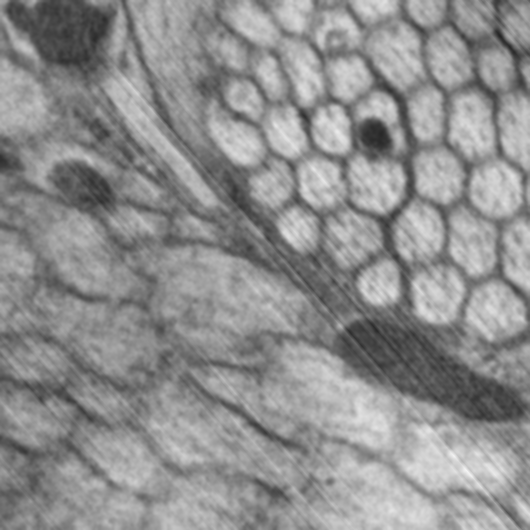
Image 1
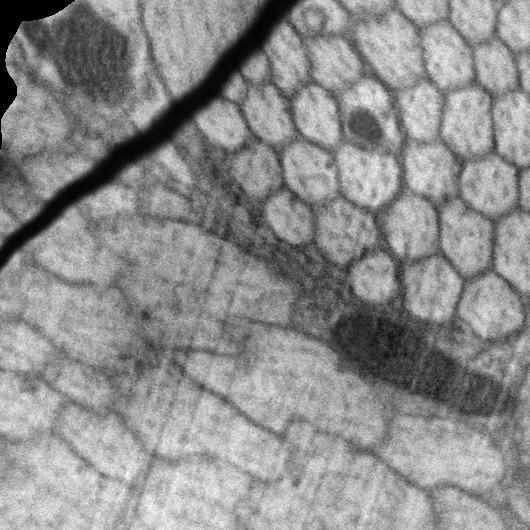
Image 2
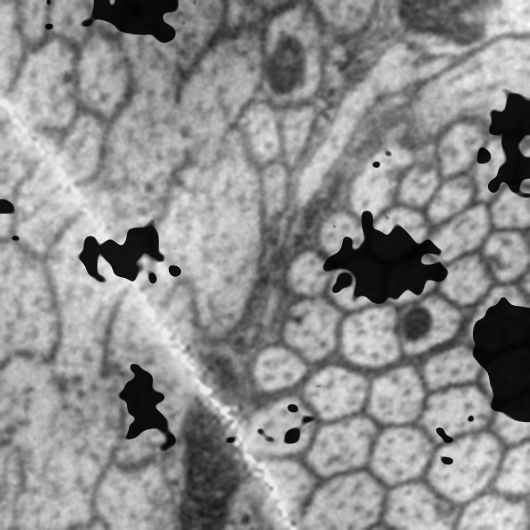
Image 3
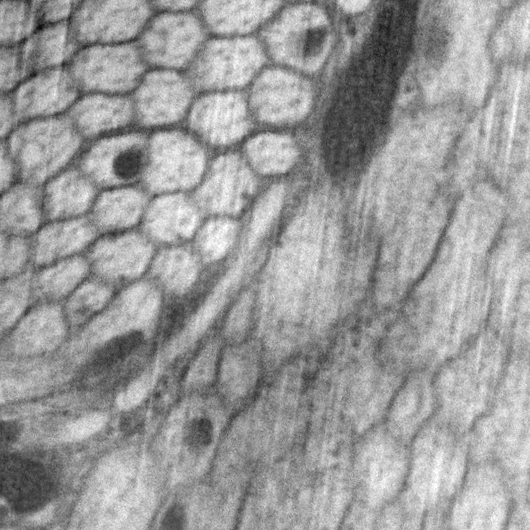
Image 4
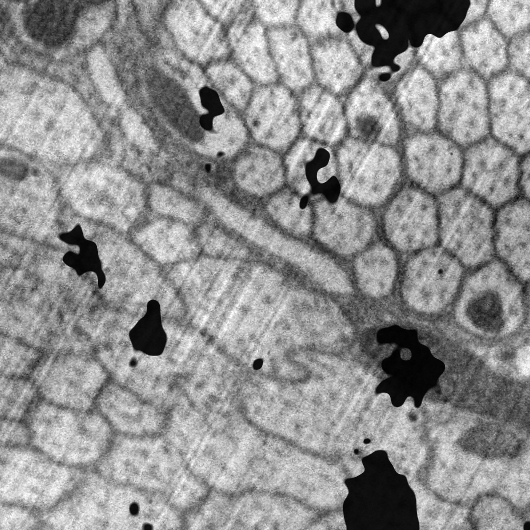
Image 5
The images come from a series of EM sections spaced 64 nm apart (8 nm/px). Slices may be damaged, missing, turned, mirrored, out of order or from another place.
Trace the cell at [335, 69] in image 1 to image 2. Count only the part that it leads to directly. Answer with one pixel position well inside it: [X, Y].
[339, 63]

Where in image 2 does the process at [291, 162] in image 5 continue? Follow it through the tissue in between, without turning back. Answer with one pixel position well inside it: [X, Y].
[314, 176]

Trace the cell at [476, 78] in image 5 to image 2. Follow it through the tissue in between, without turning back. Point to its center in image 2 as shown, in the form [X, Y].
[468, 131]

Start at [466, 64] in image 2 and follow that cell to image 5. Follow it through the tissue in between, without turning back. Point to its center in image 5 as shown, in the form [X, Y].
[440, 50]

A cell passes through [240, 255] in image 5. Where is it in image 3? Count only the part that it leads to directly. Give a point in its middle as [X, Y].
[276, 181]

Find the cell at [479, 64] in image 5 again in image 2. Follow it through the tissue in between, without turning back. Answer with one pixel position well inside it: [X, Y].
[498, 74]

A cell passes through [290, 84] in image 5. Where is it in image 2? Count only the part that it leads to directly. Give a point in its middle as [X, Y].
[287, 49]

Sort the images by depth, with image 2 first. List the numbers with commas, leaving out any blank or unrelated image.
2, 1, 3, 4, 5

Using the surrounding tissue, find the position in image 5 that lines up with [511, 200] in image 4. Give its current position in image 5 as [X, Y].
[324, 512]

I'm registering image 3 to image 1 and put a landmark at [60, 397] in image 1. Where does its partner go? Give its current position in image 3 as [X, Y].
[77, 95]

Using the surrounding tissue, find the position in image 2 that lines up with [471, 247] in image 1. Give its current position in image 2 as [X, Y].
[463, 239]

